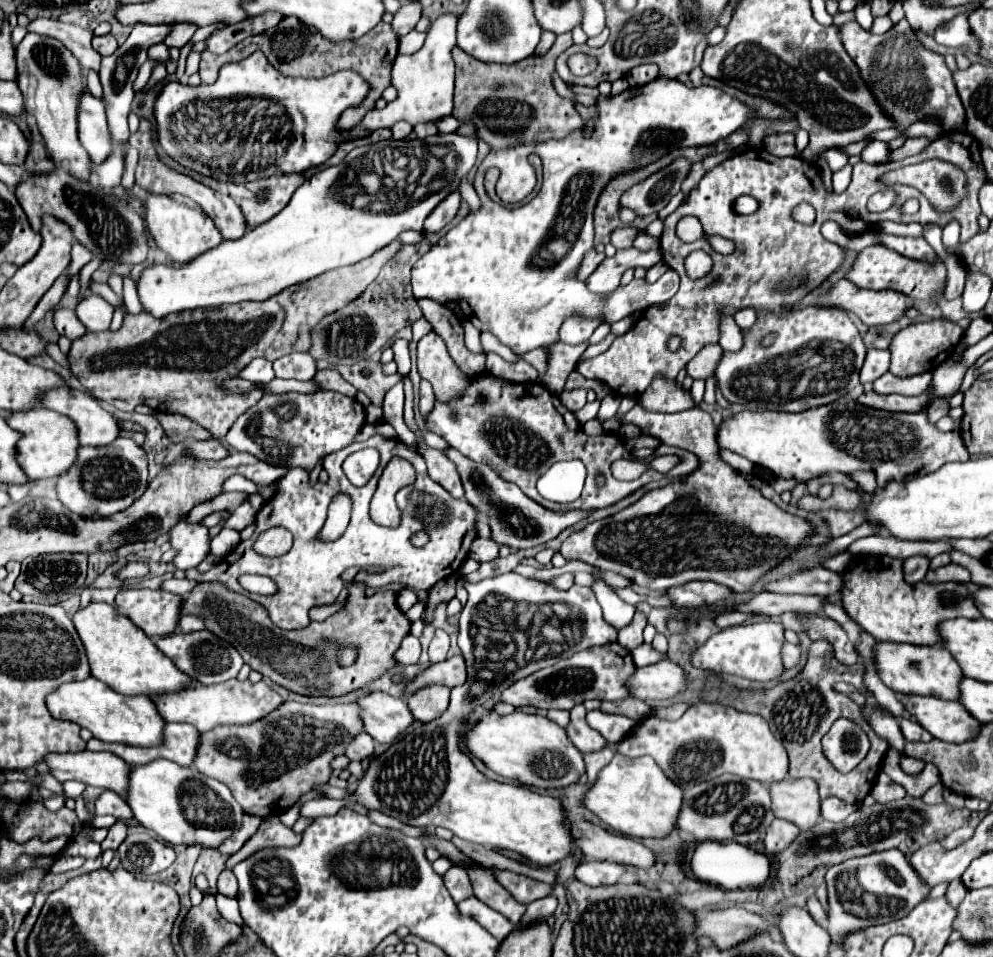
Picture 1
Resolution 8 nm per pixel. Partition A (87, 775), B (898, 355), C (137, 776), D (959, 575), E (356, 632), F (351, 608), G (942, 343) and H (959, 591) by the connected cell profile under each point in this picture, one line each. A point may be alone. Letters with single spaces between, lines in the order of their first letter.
A
B G
C
D
E F
H

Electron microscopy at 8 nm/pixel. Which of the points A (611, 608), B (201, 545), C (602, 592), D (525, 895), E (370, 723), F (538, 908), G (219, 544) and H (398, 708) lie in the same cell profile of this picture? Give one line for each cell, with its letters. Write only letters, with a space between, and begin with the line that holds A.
A C
B
D
E H
F
G

